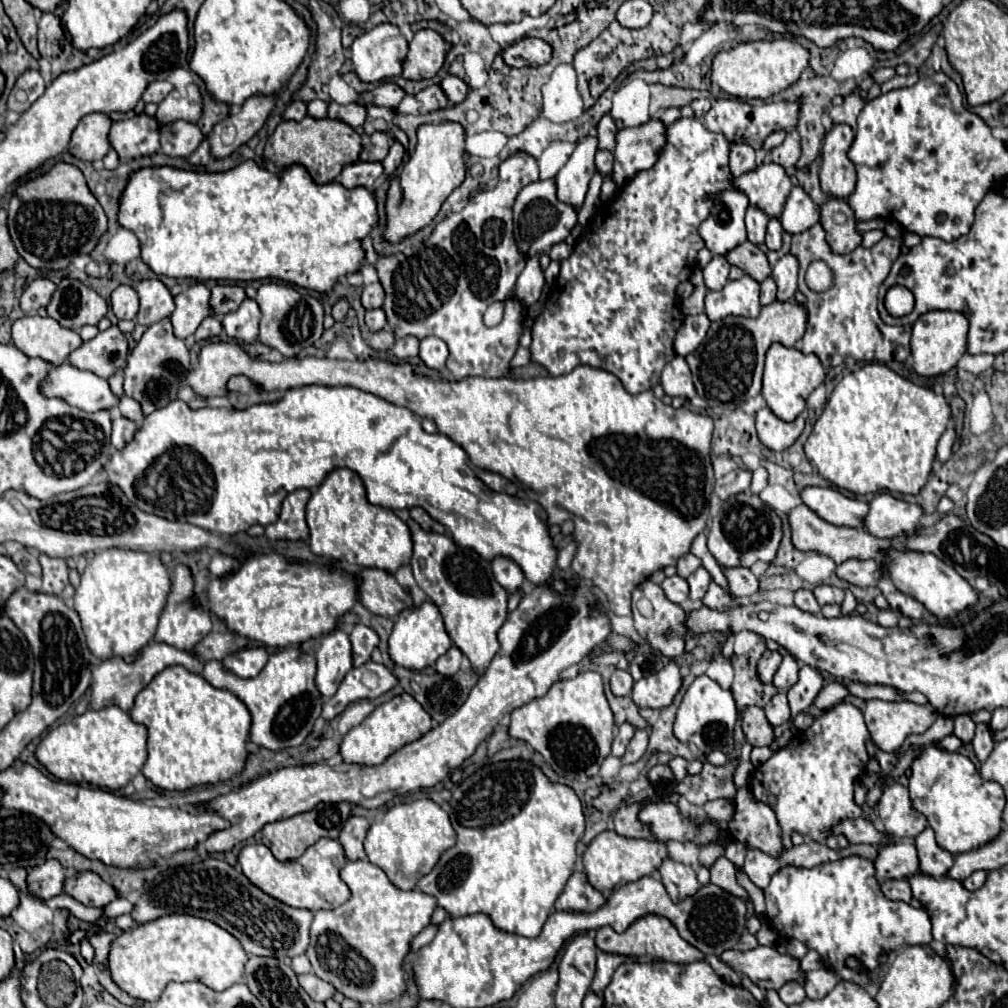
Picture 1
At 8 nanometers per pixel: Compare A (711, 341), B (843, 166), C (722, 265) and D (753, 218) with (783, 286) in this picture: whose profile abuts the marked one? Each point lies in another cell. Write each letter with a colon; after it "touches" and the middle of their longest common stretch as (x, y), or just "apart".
A: touches (784, 300)
B: apart
C: apart
D: apart

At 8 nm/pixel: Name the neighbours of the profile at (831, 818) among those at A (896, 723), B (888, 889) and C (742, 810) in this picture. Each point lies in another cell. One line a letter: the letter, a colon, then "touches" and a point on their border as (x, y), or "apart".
A: touches (866, 725)
B: apart
C: touches (772, 811)

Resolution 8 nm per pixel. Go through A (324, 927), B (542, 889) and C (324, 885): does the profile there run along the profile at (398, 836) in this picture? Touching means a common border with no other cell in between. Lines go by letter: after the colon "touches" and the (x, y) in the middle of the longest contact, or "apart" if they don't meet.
A: touches (388, 877)
B: touches (444, 850)
C: apart

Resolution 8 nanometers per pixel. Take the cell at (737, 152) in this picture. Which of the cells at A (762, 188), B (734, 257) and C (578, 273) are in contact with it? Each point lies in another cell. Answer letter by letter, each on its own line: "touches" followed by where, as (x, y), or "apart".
A: touches (746, 172)
B: apart
C: touches (728, 163)

